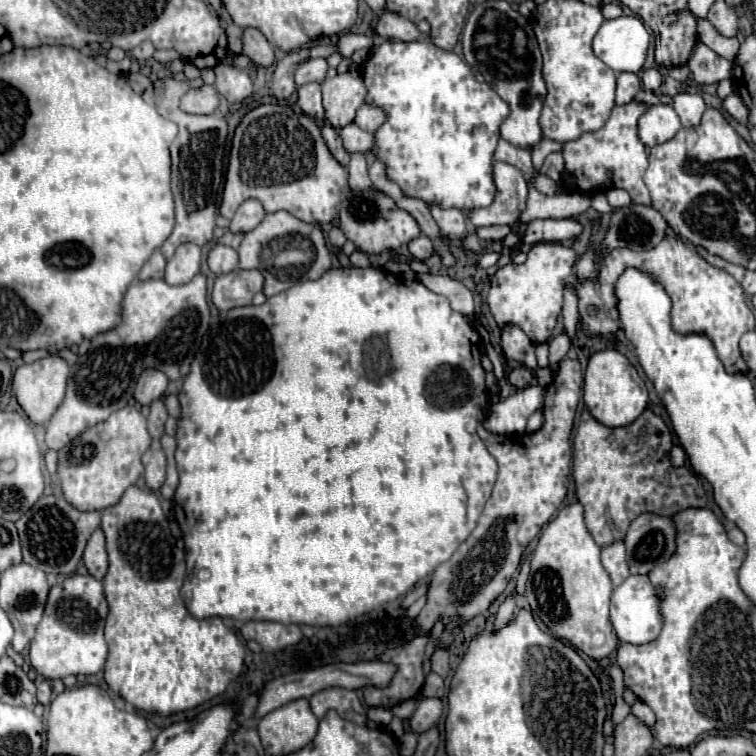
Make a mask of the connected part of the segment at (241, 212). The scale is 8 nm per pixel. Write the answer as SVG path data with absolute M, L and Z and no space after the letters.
M247 199L235 213L235 217L231 219L231 225L229 225L229 231L231 233L247 233L251 229L255 229L265 217L265 211L263 211L263 205L255 199Z

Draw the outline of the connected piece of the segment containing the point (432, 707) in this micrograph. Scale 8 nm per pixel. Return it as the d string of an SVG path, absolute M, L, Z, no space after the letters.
M423 699L417 705L413 717L409 719L409 725L411 725L411 729L415 733L423 733L423 731L431 729L439 721L441 713L443 713L443 705L441 705L439 699Z

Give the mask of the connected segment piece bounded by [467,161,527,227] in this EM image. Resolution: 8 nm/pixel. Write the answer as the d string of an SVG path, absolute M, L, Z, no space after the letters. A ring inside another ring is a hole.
M495 161L493 181L497 187L495 201L489 207L471 209L467 213L473 227L491 227L491 225L511 225L519 219L527 201L527 183L521 171L509 163Z

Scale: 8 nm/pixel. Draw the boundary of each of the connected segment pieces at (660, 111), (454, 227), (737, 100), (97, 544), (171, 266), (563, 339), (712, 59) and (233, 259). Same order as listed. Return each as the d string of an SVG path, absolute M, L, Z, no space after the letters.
M651 105L649 111L639 119L639 139L649 147L671 141L679 129L681 121L671 105Z
M429 205L429 209L447 239L463 239L467 235L467 217L461 209L441 209L439 205Z
M729 95L725 101L723 101L723 109L729 113L729 115L733 115L733 113L747 113L747 107L743 105L743 101L741 101L741 97L739 95Z
M97 529L91 539L87 541L87 547L85 547L85 553L83 553L83 563L89 571L91 577L95 579L103 579L105 573L107 573L107 553L105 553L105 537L103 537L103 531Z
M183 243L175 251L173 259L167 261L163 279L169 285L183 285L183 283L191 281L191 277L195 277L195 273L199 273L199 267L201 267L201 247Z
M557 335L549 341L549 369L551 369L553 375L559 367L559 361L565 359L565 355L569 351L569 345L571 345L571 341L569 341L567 335Z
M701 41L695 45L693 55L689 57L689 69L695 77L697 83L707 85L707 83L719 83L721 79L729 79L733 71L733 63L719 57L713 49L703 45Z
M215 245L207 255L207 265L215 275L233 271L237 267L237 261L239 261L237 251L231 247L225 247L225 245Z

